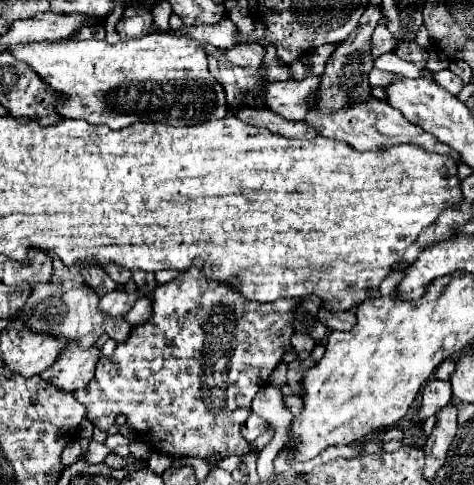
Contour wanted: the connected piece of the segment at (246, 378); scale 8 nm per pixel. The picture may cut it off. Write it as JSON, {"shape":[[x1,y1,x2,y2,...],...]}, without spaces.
{"shape":[[201,259,195,261,191,271,179,273,179,277,175,277,171,283,159,285,155,289,151,319,147,323,139,325,139,327,133,327,127,343,119,343,115,353,111,355,111,359,109,357,99,359,97,369,95,369,95,377,91,379,91,383,85,389,75,391,75,397,77,397,77,401,81,401,85,405,87,419,103,431,107,431,115,423,117,415,125,415,129,427,133,429,135,439,151,445,153,451,159,451,159,453,165,453,165,455,171,455,171,457,201,457,201,459,207,459,207,457,213,457,213,455,219,455,219,453,221,453,223,459,231,457,231,455,241,457,249,451,249,443,241,437,239,427,251,415,251,401,257,395,257,391,261,389,261,383,265,385,265,377,269,377,273,373,273,369,283,361,283,355,291,349,291,343,289,343,289,339,293,335,291,321,293,321,293,309,297,307,299,301,297,299,279,299,279,301,273,301,273,303,247,301,235,289,231,289,227,285,221,285,221,283,215,283,215,281,203,279,201,273,199,273,199,267,201,267]]}

